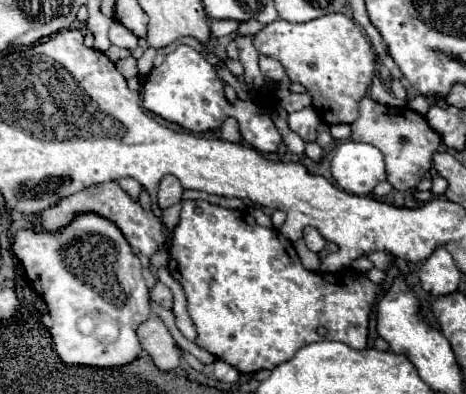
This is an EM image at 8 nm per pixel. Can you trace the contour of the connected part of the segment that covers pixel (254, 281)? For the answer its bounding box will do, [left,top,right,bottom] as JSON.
[169,201,379,373]

